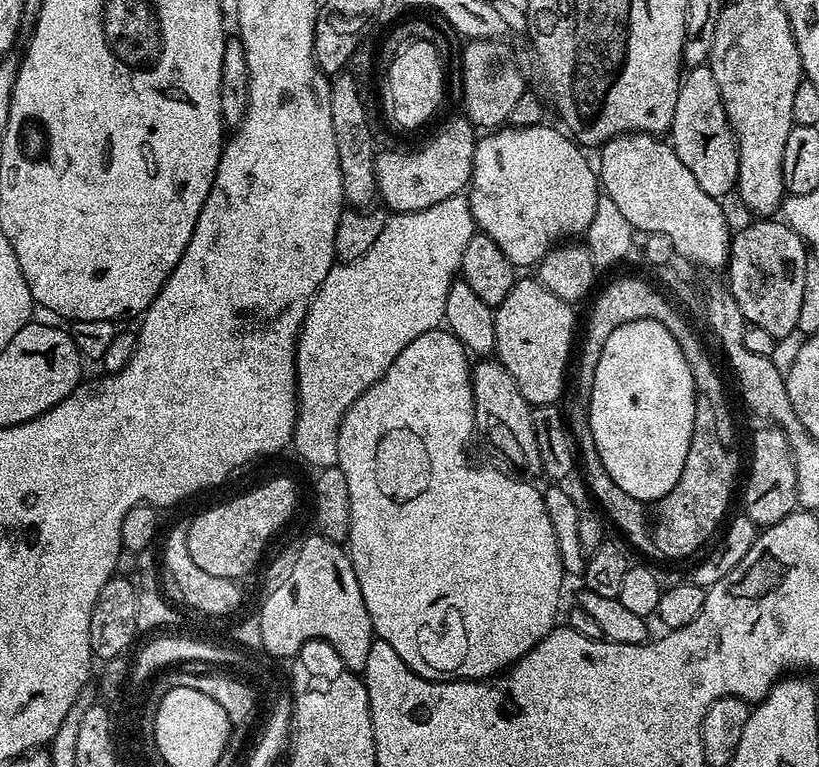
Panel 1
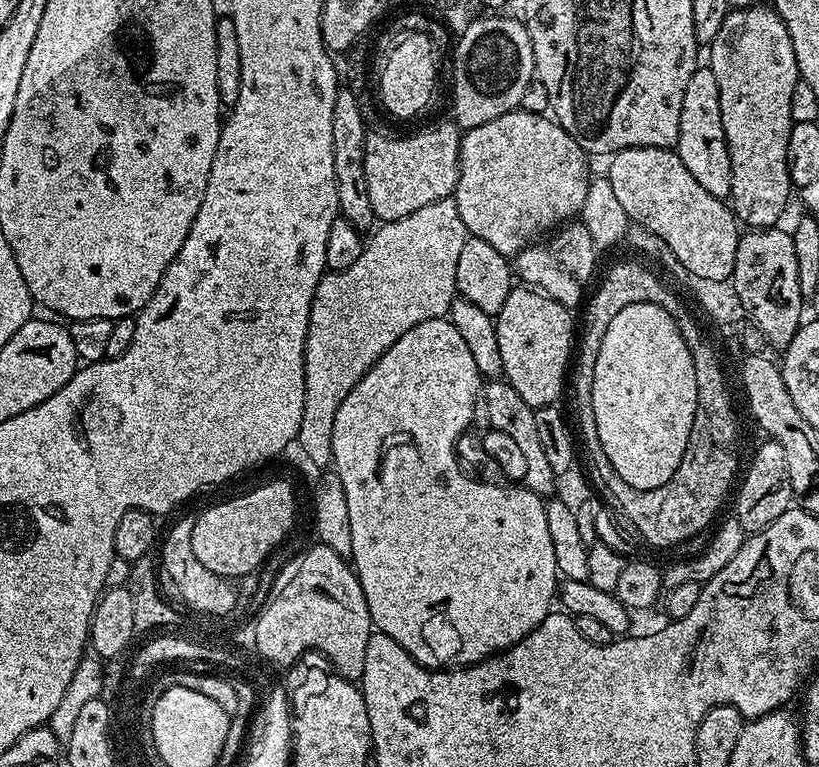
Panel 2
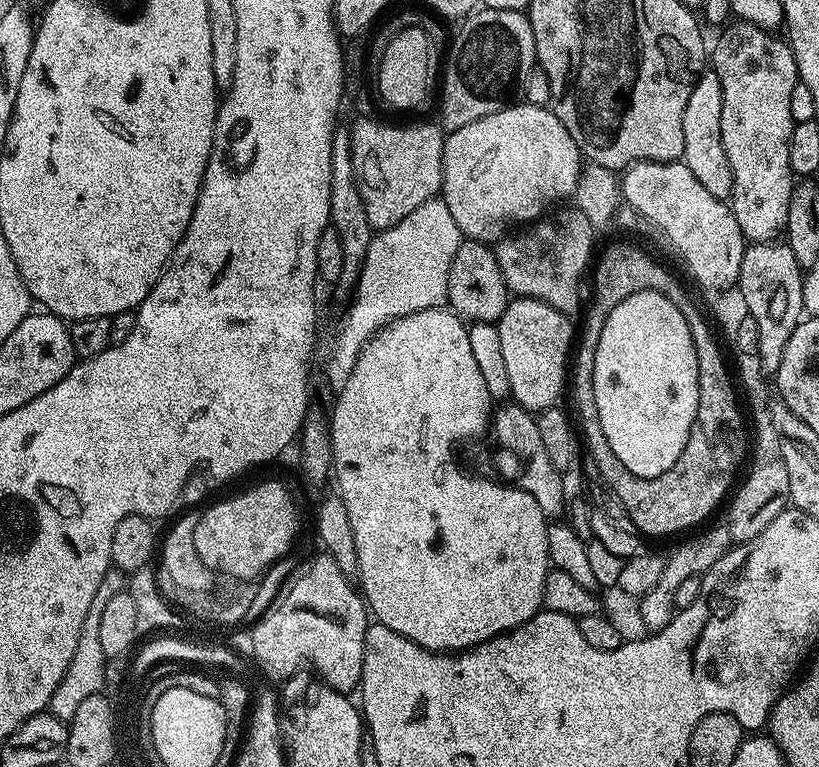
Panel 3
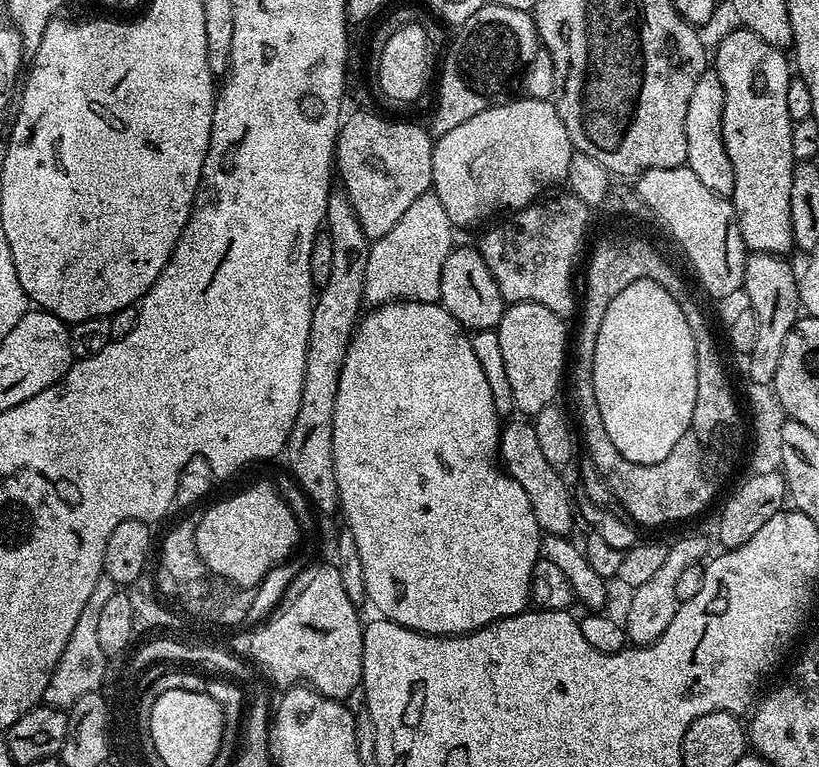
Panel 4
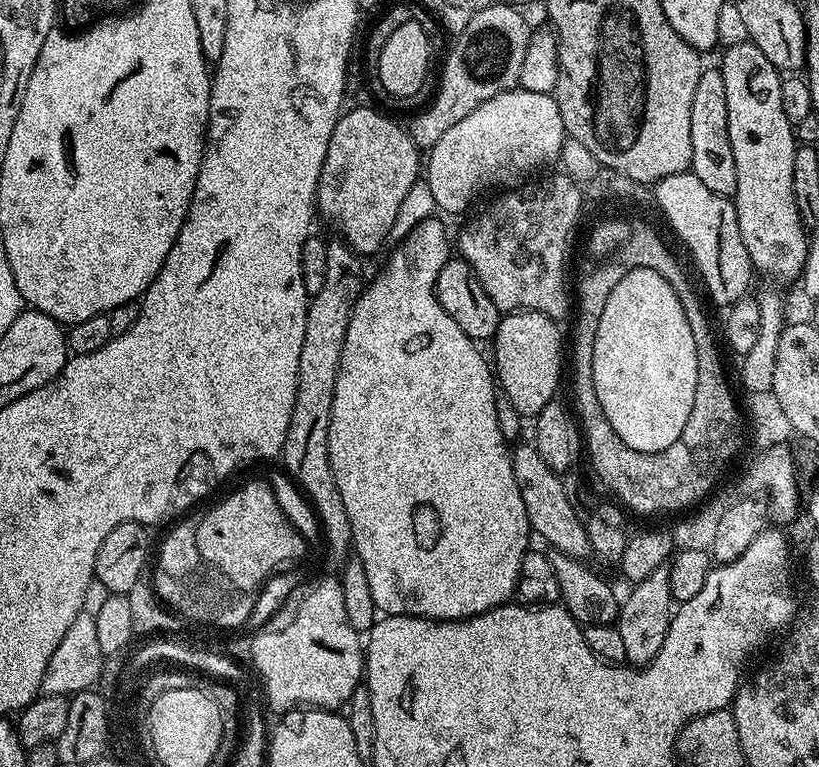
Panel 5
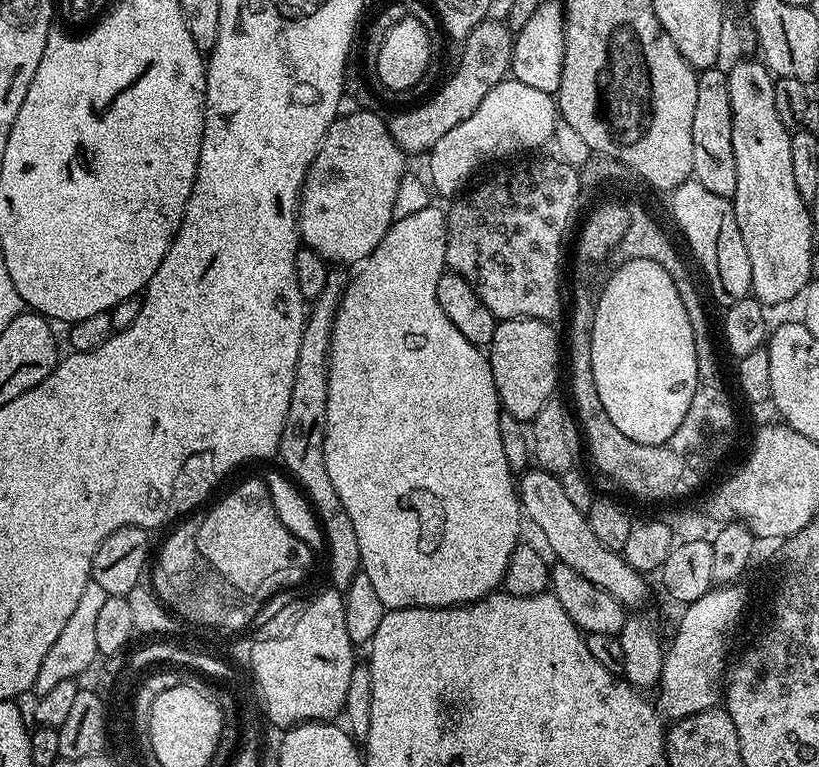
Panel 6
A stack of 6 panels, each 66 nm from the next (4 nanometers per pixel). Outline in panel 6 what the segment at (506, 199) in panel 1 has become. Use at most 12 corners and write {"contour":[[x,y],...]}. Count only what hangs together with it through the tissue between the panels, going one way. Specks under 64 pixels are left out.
{"contour":[[505,78],[427,153],[433,193],[556,135],[551,92]]}

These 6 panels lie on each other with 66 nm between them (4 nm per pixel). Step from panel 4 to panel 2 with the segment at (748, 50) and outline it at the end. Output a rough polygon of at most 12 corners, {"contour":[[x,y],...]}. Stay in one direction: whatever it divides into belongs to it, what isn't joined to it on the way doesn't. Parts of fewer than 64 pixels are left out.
{"contour":[[771,6],[733,8],[707,49],[730,207],[775,228],[794,185],[800,79]]}

